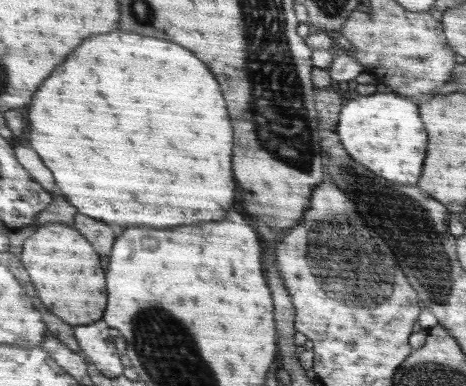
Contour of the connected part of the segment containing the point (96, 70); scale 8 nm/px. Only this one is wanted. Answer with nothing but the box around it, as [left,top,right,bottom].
[29,31,233,227]

